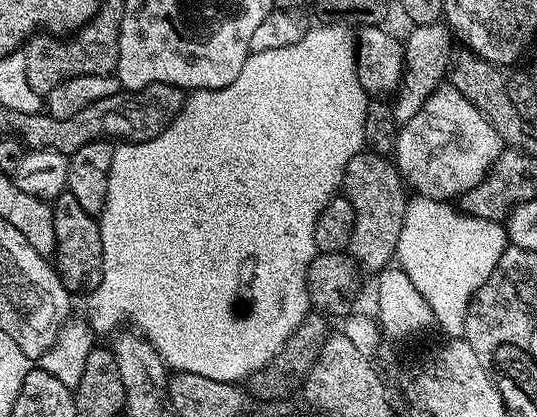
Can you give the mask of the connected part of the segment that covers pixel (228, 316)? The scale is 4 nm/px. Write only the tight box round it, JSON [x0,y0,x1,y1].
[85,22,370,382]

